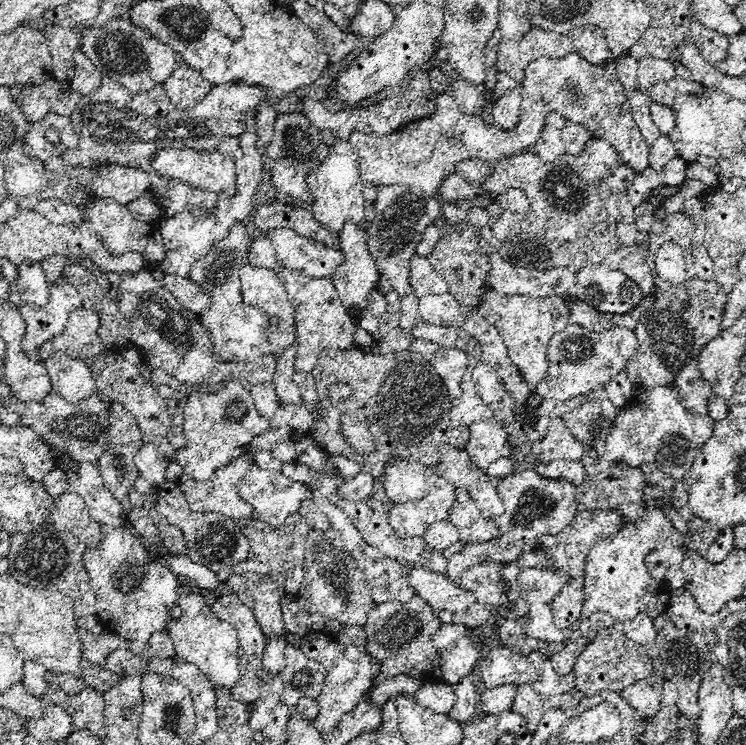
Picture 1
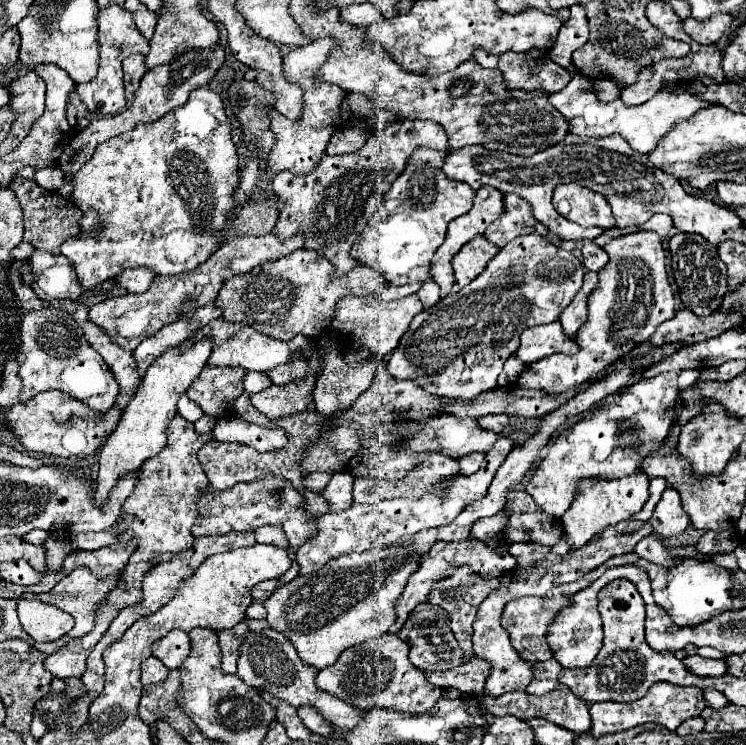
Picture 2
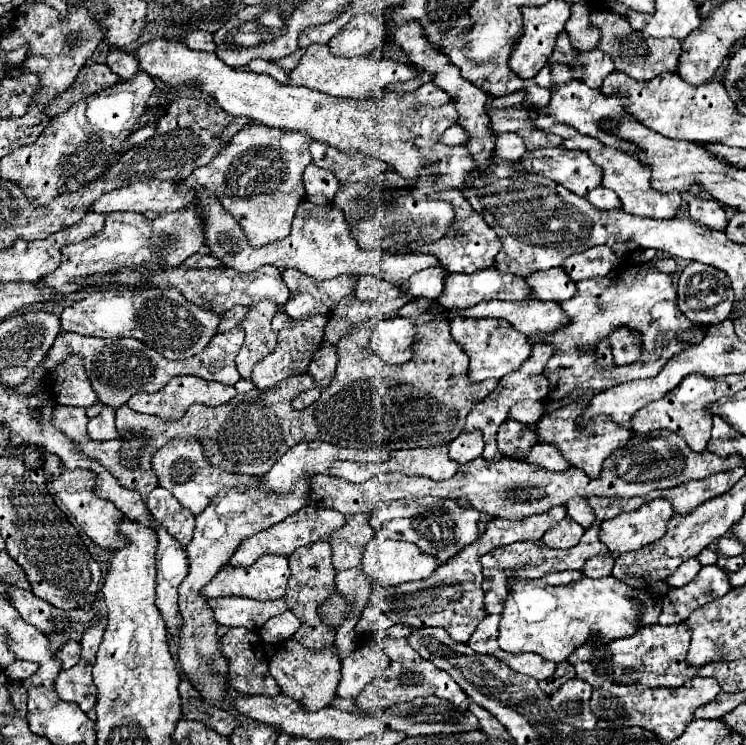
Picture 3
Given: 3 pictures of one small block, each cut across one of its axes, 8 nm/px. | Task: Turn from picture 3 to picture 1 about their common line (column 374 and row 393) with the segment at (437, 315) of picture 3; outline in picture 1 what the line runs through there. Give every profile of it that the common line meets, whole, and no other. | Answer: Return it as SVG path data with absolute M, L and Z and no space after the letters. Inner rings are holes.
M358 348L352 350L326 350L320 354L318 364L312 372L314 380L316 380L316 388L318 388L318 396L320 396L320 406L318 406L318 418L314 420L312 426L312 436L316 438L316 442L326 448L332 454L342 456L342 434L340 434L340 422L342 422L342 414L352 410L352 408L362 408L364 416L370 422L370 430L376 442L376 454L378 456L386 456L384 460L392 460L392 456L404 456L410 458L414 462L420 462L428 468L434 468L438 464L438 454L436 448L440 444L450 444L456 448L464 448L464 444L470 438L470 430L468 426L456 426L450 420L450 408L452 408L452 400L446 394L446 386L442 382L442 378L436 374L434 366L422 356L416 354L412 350L402 350L396 354L362 354ZM336 382L344 382L350 384L354 388L354 394L346 400L332 400L328 396L328 386L336 384Z

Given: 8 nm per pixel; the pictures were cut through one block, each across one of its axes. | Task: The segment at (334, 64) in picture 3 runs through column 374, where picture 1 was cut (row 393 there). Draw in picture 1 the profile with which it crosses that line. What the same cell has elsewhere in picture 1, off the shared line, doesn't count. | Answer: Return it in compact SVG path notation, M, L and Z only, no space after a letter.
M64 352L50 354L44 360L52 388L68 402L76 404L94 392L94 378L82 360L74 360Z

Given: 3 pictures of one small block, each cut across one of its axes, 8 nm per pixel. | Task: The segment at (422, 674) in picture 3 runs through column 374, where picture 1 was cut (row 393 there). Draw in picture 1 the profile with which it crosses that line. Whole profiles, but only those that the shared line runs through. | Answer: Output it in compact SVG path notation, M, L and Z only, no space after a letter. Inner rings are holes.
M692 274L692 282L684 282L680 286L664 286L664 292L652 294L652 308L642 316L642 322L634 328L638 338L638 350L630 358L626 372L632 384L638 390L650 390L658 384L670 384L680 394L684 406L692 412L706 414L708 396L712 394L708 382L700 374L698 354L700 350L722 330L722 310L726 306L726 292L718 286L716 280L700 280ZM670 288L674 290L674 298L670 298ZM654 318L670 318L670 320L654 320Z

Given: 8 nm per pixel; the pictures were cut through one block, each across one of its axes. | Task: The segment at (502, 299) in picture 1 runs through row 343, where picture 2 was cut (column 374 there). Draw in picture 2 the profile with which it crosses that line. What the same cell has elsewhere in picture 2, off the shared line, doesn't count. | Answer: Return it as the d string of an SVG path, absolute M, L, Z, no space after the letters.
M500 436L496 440L492 452L486 452L484 464L478 472L470 476L456 476L456 480L448 480L444 488L436 488L436 492L426 492L420 500L386 500L380 504L352 504L352 508L346 508L346 512L326 512L316 520L318 532L308 542L304 542L296 550L296 562L300 566L300 576L320 570L328 560L350 554L350 552L364 552L372 548L384 548L394 544L396 540L404 536L412 536L422 530L438 528L444 524L450 524L464 506L472 504L472 500L484 498L496 470L512 450L512 440L506 436Z

